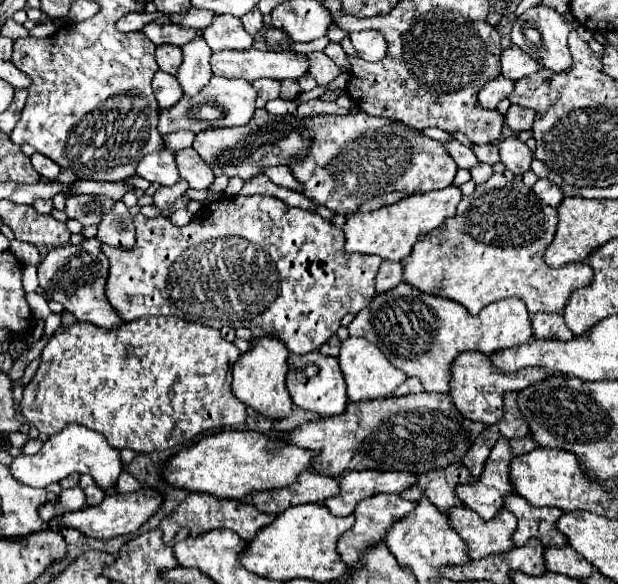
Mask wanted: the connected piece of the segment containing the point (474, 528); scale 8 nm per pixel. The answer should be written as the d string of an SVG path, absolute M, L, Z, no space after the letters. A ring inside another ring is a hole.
M458 508L450 518L454 518L454 530L462 536L470 550L470 558L474 560L482 560L492 554L506 554L514 548L512 534L518 520L506 508L492 520L482 520L470 508Z

